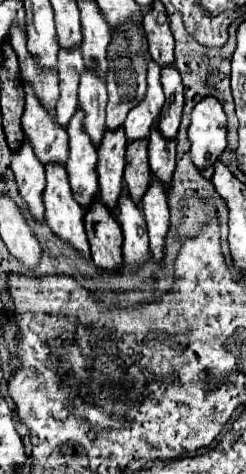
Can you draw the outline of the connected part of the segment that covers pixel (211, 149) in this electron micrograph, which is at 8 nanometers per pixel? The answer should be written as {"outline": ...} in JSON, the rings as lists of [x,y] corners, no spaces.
{"outline":[[[214,97],[204,99],[194,107],[188,137],[192,143],[192,163],[202,177],[212,179],[214,163],[226,149],[226,113]]]}

